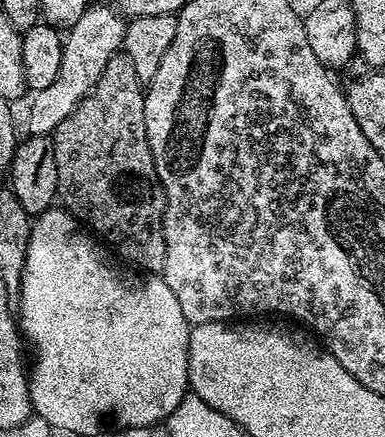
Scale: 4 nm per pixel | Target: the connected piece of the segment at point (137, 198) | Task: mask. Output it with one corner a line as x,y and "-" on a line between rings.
124,53
113,55
93,91
76,107
71,117
55,128
51,136
57,174
57,199
60,206
77,216
90,232
96,233
106,244
114,243
118,251
116,254
126,264
145,273
161,273
165,270
165,194
155,173
151,145
147,145
144,104
145,92
139,77
135,77
131,57

